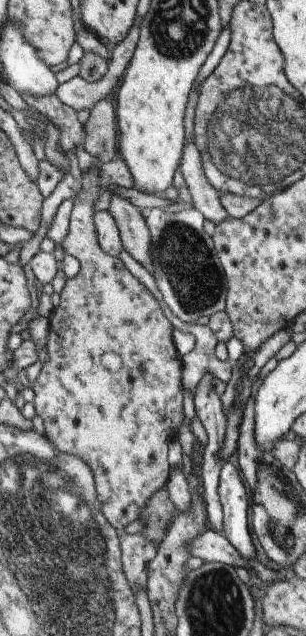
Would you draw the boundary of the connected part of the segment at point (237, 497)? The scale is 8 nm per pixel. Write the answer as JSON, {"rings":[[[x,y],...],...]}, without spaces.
{"rings":[[[225,461],[219,475],[219,498],[223,504],[223,532],[220,532],[243,554],[245,564],[255,558],[255,546],[249,532],[249,498],[239,470]]]}

